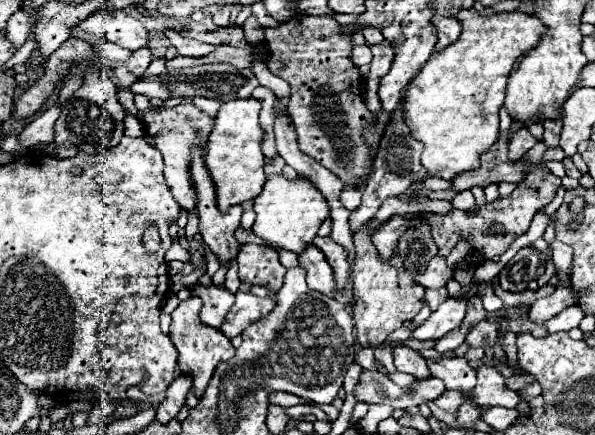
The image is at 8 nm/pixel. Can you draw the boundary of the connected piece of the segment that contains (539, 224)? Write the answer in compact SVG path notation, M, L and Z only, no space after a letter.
M542 209L536 211L536 215L534 215L534 219L532 219L532 223L530 223L530 229L528 229L524 235L520 235L520 237L510 245L510 249L500 257L500 263L504 265L518 249L522 249L522 247L526 247L526 245L532 245L538 237L542 237L544 231L546 231L546 227L548 227L548 223L550 223L550 217L548 217Z

